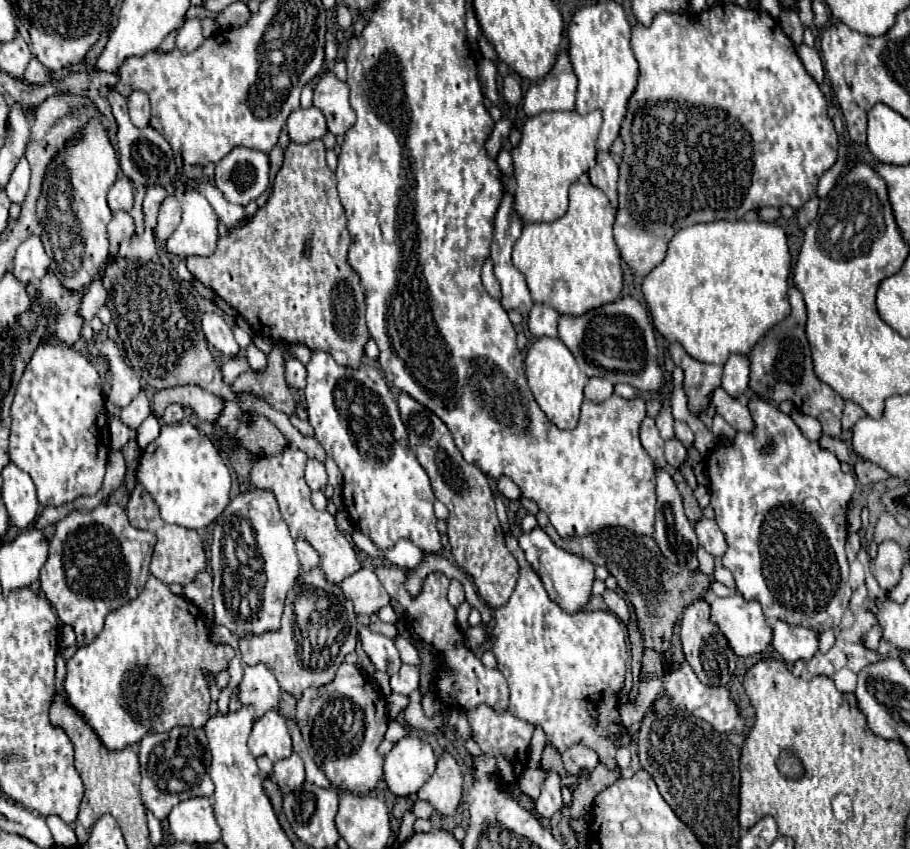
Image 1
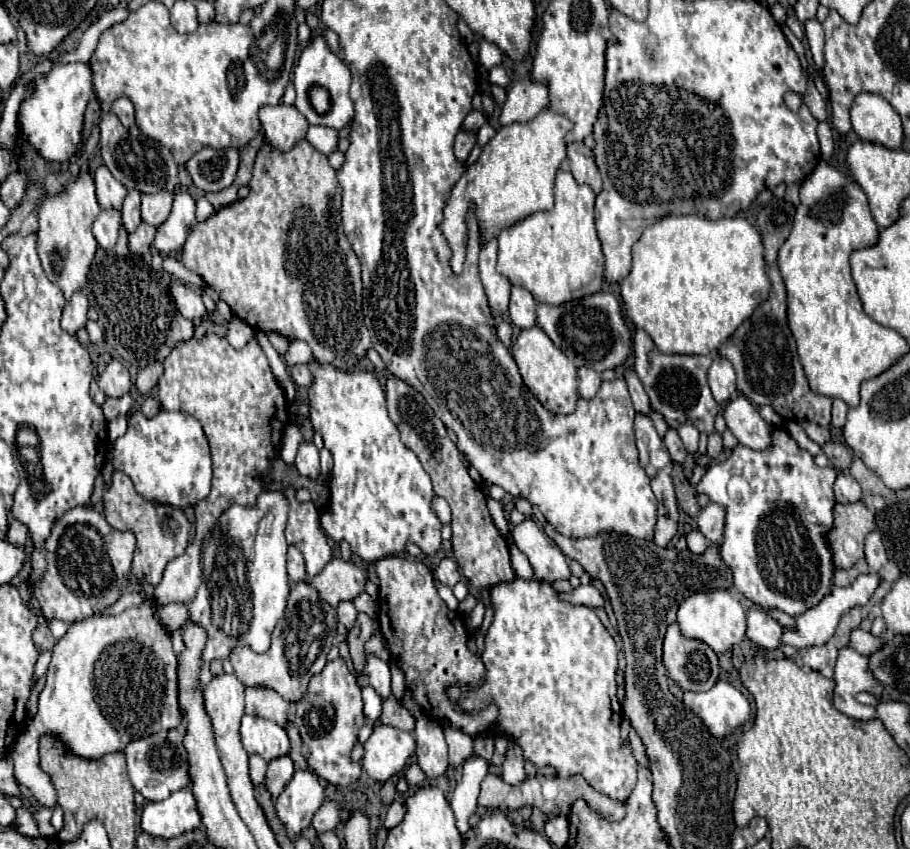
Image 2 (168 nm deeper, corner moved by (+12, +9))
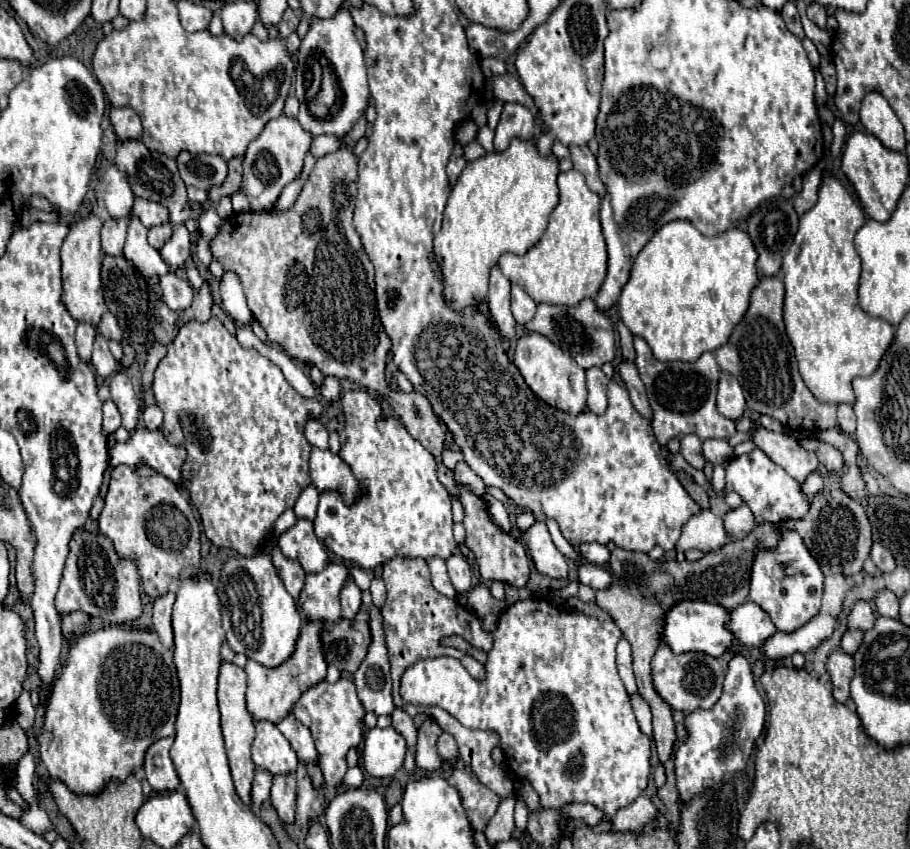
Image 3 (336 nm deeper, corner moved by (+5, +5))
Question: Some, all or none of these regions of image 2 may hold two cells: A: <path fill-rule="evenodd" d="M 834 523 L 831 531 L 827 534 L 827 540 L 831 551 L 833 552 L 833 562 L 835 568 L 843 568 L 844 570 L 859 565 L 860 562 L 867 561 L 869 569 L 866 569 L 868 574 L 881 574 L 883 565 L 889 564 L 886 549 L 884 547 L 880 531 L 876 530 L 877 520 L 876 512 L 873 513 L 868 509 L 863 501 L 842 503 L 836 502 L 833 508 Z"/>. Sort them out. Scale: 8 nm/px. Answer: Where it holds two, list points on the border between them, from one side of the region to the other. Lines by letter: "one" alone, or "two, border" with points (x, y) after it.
A: two, border (875, 530), (871, 530), (864, 537), (863, 560)

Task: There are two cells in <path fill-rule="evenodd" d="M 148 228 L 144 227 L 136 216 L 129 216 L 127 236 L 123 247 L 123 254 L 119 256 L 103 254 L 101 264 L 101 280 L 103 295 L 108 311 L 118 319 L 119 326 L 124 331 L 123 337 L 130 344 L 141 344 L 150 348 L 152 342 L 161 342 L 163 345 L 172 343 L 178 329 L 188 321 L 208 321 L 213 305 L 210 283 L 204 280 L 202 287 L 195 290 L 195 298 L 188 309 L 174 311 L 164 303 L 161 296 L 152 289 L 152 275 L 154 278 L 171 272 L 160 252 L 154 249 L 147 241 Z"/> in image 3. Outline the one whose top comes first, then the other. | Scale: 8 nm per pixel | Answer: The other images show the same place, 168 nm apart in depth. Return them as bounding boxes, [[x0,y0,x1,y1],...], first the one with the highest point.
[[123,216,171,281],[101,254,213,348]]

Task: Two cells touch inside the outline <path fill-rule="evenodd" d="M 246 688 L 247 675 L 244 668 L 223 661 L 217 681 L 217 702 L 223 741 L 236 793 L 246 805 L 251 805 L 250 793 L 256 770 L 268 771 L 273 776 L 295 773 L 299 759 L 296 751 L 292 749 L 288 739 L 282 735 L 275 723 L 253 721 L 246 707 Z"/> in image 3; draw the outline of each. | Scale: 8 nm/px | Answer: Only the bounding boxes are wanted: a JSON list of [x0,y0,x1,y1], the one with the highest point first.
[[217,661,256,805],[251,721,299,776]]

